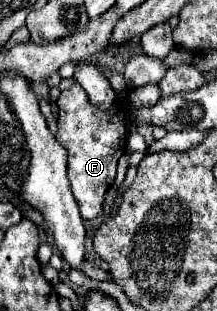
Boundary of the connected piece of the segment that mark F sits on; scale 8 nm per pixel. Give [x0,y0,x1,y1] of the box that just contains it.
[57,82,127,220]

